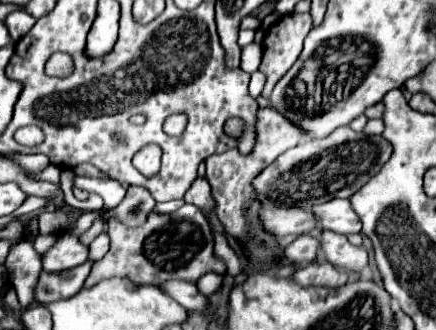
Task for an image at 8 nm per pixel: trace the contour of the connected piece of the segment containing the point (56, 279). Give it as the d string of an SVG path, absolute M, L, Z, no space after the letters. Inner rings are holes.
M86 260L86 264L80 264L78 268L70 268L66 272L44 272L38 280L38 288L34 290L34 298L40 304L50 304L56 300L64 300L74 296L82 290L84 280L88 278L92 268L92 260Z

